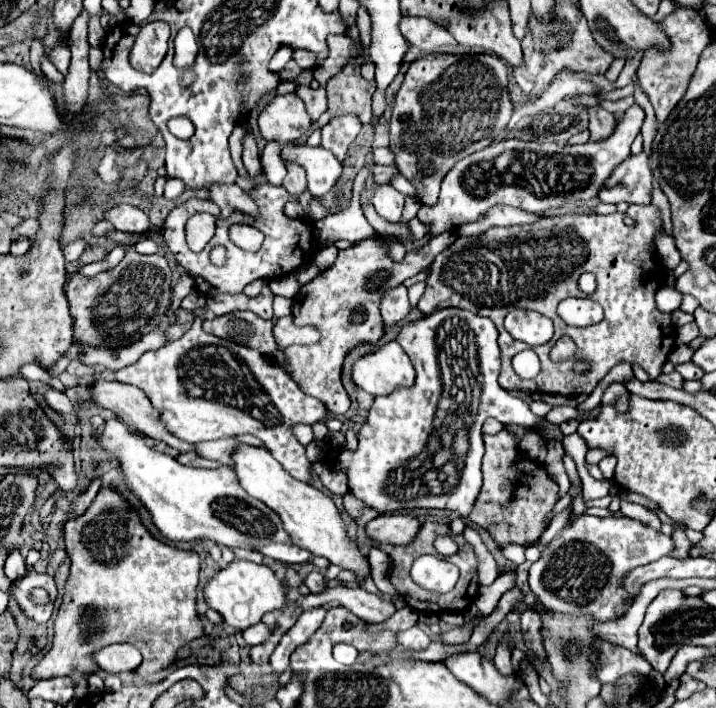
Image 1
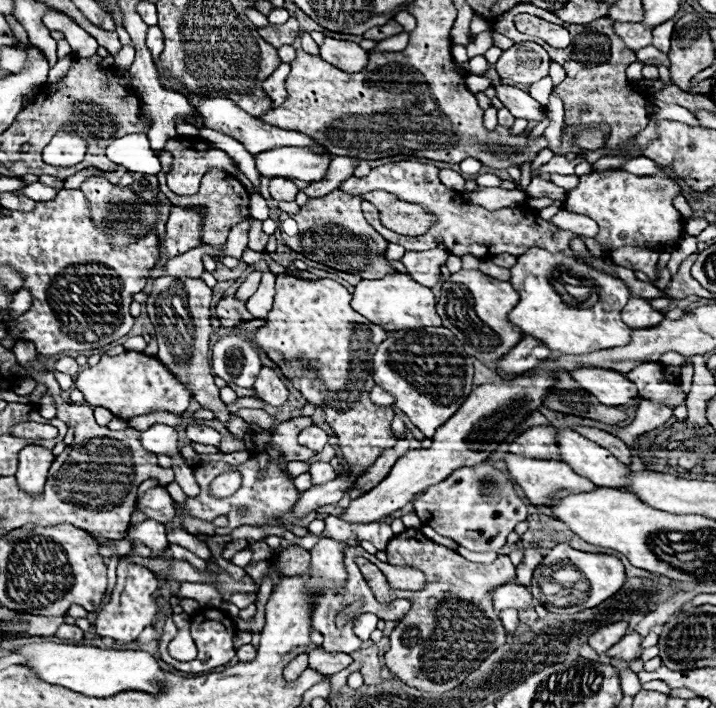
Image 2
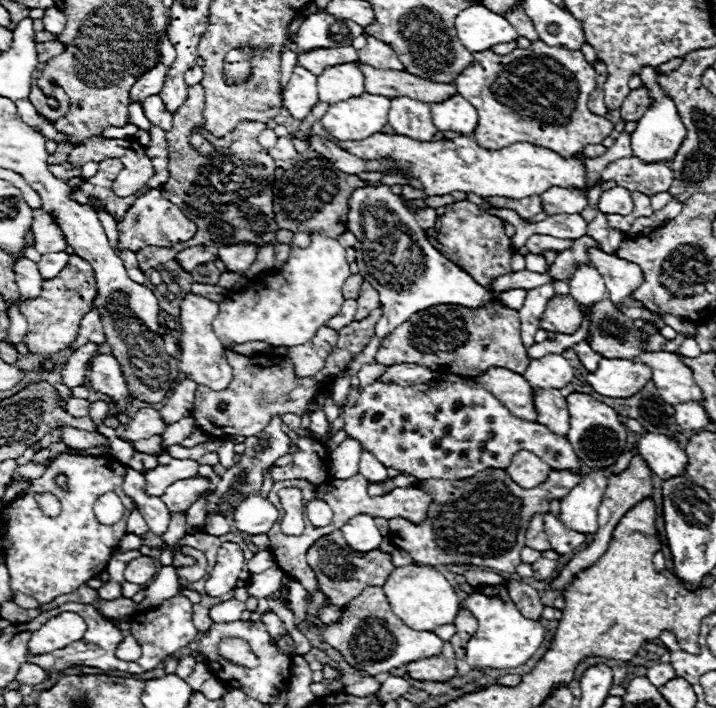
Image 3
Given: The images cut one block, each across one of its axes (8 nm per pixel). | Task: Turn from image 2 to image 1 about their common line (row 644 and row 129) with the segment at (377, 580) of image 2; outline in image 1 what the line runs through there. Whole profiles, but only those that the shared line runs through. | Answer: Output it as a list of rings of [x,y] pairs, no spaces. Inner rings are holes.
[[[488,54],[426,56],[410,64],[400,92],[396,94],[390,118],[390,150],[396,160],[398,172],[416,188],[416,200],[424,206],[434,206],[440,192],[440,182],[450,168],[464,156],[486,148],[494,136],[508,124],[512,102],[508,96],[508,68],[506,64]]]

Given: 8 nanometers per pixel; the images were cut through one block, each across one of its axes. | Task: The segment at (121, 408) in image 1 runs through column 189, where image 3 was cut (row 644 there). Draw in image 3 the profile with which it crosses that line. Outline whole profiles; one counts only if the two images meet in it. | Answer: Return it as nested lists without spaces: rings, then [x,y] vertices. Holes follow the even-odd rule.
[[[444,642],[442,652],[428,660],[414,660],[406,666],[414,680],[448,680],[456,674],[456,654],[450,642]]]

